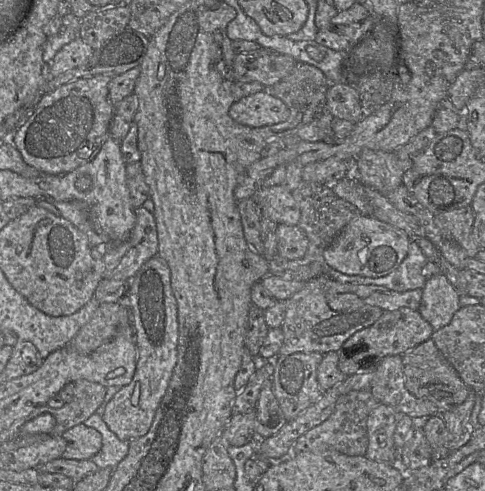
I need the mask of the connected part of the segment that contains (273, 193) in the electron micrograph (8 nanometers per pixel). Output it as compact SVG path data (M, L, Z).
M284 184L262 187L253 197L261 216L276 224L298 225L301 212L292 192Z

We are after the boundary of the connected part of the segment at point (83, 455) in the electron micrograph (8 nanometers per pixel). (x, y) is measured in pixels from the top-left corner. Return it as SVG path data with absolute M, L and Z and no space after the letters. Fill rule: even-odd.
M83 423L66 430L62 437L66 441L66 448L62 455L64 459L91 459L102 447L100 432Z

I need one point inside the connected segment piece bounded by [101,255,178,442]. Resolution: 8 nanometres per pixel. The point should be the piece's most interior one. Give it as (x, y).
(129, 414)

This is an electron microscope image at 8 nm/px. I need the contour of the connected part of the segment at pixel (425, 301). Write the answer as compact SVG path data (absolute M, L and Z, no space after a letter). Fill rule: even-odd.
M439 273L427 279L418 311L434 330L449 324L460 307L460 294L446 276Z

